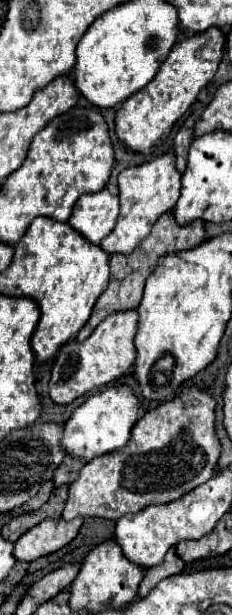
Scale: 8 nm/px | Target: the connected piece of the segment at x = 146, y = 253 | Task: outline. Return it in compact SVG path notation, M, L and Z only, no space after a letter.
M164 213L158 223L154 225L152 233L130 253L130 255L120 255L120 253L114 253L110 257L110 285L108 289L98 297L96 305L94 305L94 311L88 319L88 323L80 329L78 333L78 341L84 341L92 335L92 331L96 329L96 325L100 321L104 321L108 315L116 313L116 311L124 311L124 309L136 309L140 305L140 299L142 299L142 291L144 291L144 283L148 279L148 275L154 271L160 255L166 255L166 253L176 253L176 251L184 251L184 249L192 249L196 245L200 245L204 241L204 221L196 219L192 221L190 225L178 225L174 215L172 213Z

